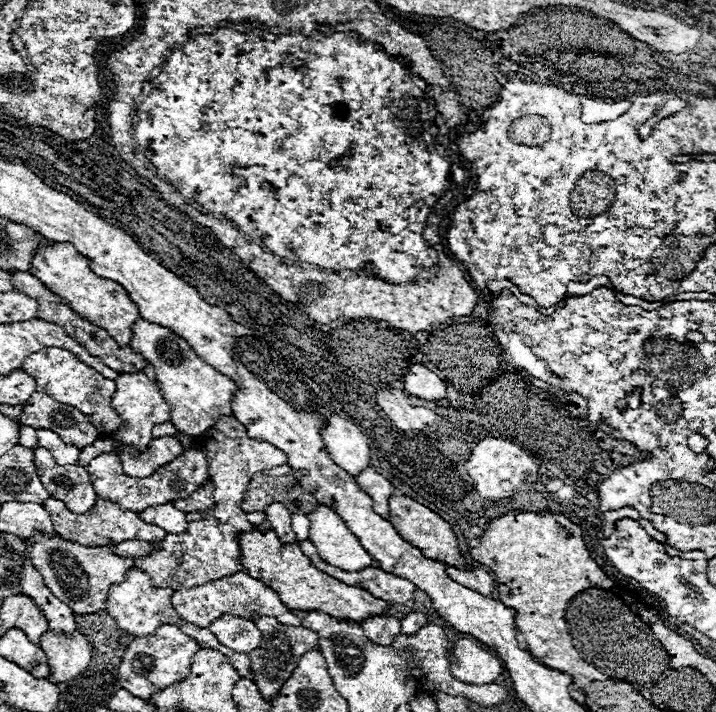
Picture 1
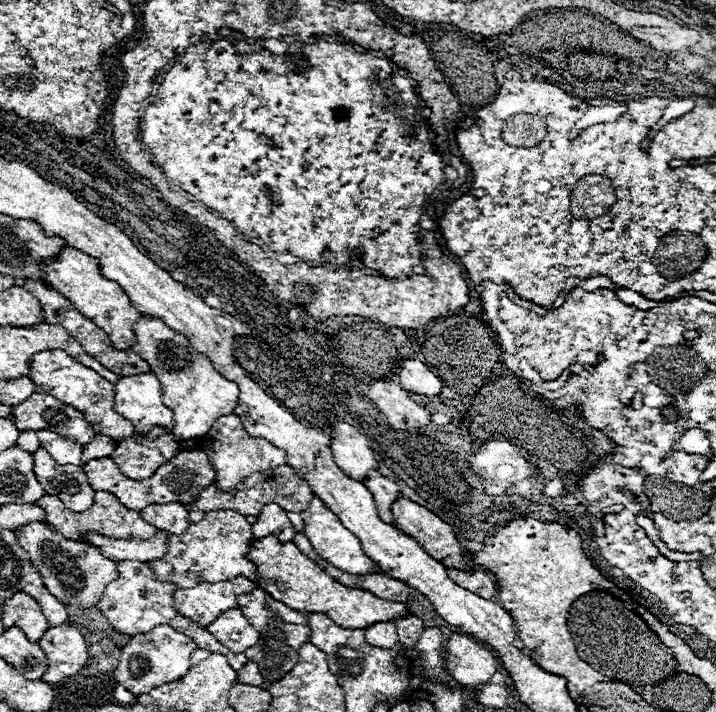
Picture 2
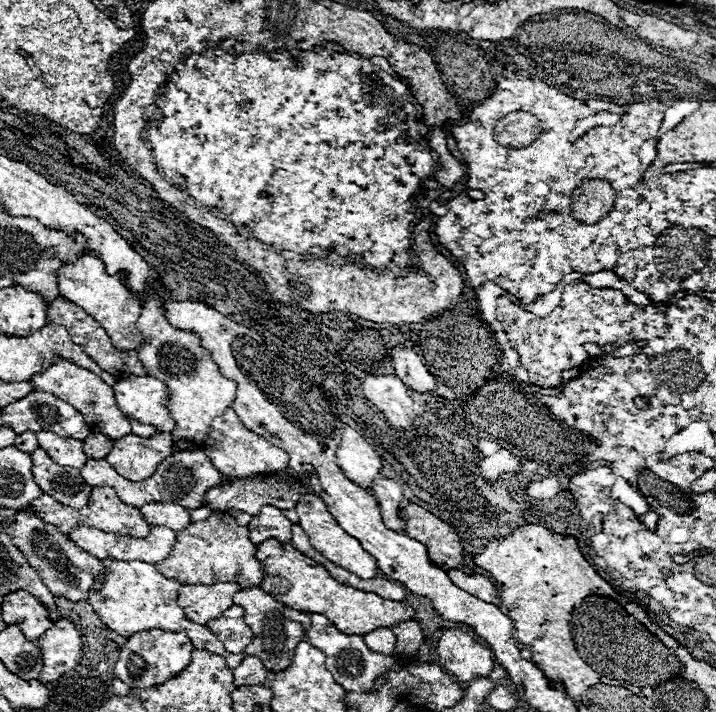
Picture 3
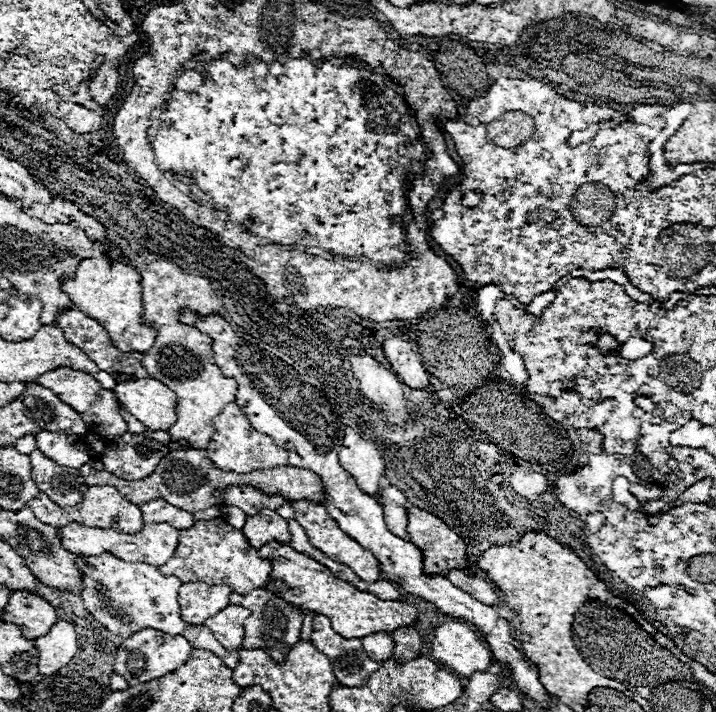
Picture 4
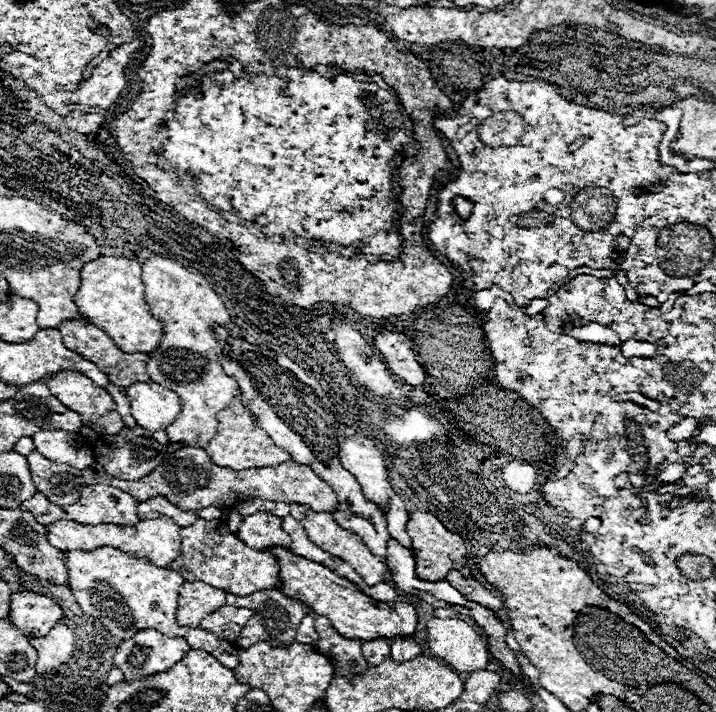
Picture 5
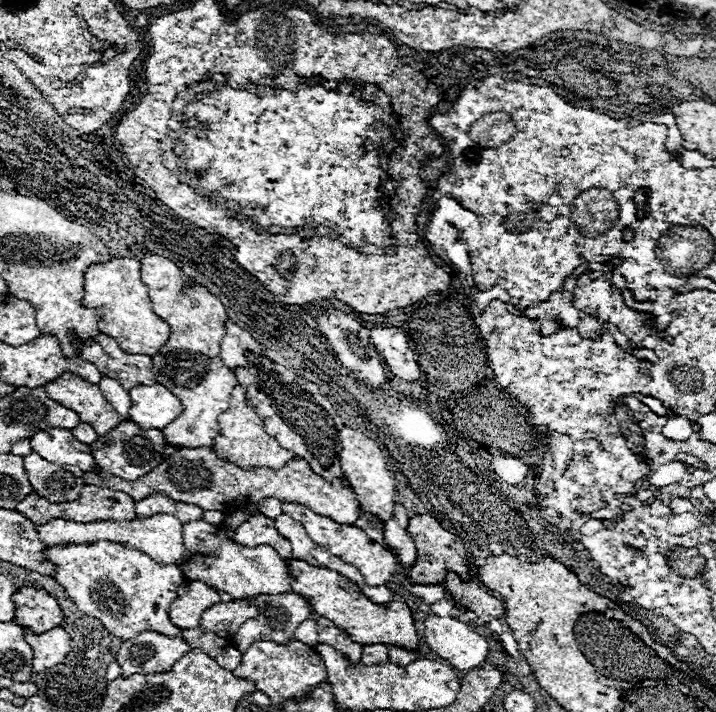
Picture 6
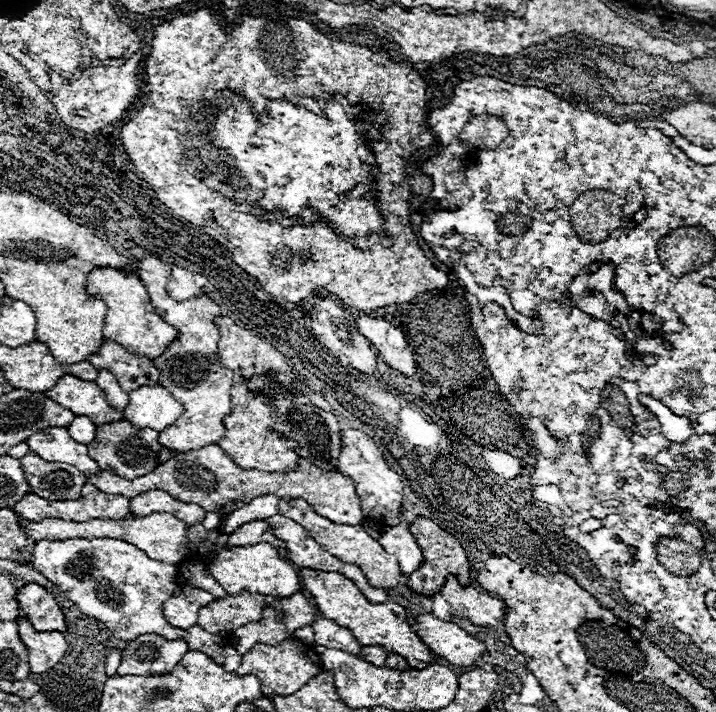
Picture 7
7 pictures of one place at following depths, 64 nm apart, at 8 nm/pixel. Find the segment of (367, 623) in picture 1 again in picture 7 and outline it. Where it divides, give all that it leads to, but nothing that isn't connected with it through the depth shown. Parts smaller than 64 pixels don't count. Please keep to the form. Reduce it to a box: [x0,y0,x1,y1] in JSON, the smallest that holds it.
[360,646,388,666]

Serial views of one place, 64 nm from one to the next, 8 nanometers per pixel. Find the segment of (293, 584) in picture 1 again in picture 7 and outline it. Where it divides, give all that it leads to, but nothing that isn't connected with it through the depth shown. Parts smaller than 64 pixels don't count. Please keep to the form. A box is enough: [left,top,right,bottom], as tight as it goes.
[298,568,434,670]

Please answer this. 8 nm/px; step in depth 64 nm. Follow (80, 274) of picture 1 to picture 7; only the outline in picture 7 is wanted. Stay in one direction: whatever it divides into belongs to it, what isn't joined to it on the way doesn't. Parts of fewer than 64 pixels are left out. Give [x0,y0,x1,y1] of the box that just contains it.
[86,266,176,360]

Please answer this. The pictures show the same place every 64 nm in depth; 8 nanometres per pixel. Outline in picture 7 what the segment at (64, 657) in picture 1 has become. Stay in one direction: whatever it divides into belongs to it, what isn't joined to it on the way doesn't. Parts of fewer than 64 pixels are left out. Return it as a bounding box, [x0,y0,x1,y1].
[18,618,68,674]

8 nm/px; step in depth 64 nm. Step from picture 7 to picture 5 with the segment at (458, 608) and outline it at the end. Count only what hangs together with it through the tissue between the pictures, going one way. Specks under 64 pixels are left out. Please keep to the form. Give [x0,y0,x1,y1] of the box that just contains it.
[446,570,504,610]

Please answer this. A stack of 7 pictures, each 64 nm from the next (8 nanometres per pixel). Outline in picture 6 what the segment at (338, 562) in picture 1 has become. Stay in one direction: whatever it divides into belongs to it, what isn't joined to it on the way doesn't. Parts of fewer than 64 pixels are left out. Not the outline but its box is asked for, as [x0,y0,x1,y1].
[282,502,398,586]

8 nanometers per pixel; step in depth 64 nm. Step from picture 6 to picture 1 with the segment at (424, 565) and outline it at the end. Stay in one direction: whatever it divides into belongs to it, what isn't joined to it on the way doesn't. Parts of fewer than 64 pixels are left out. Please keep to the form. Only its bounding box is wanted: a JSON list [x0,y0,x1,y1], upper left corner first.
[390,494,468,570]

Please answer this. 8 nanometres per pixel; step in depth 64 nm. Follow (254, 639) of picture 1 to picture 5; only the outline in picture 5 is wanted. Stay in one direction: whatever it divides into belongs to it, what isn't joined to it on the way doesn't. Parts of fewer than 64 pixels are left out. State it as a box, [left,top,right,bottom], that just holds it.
[200,604,252,642]

